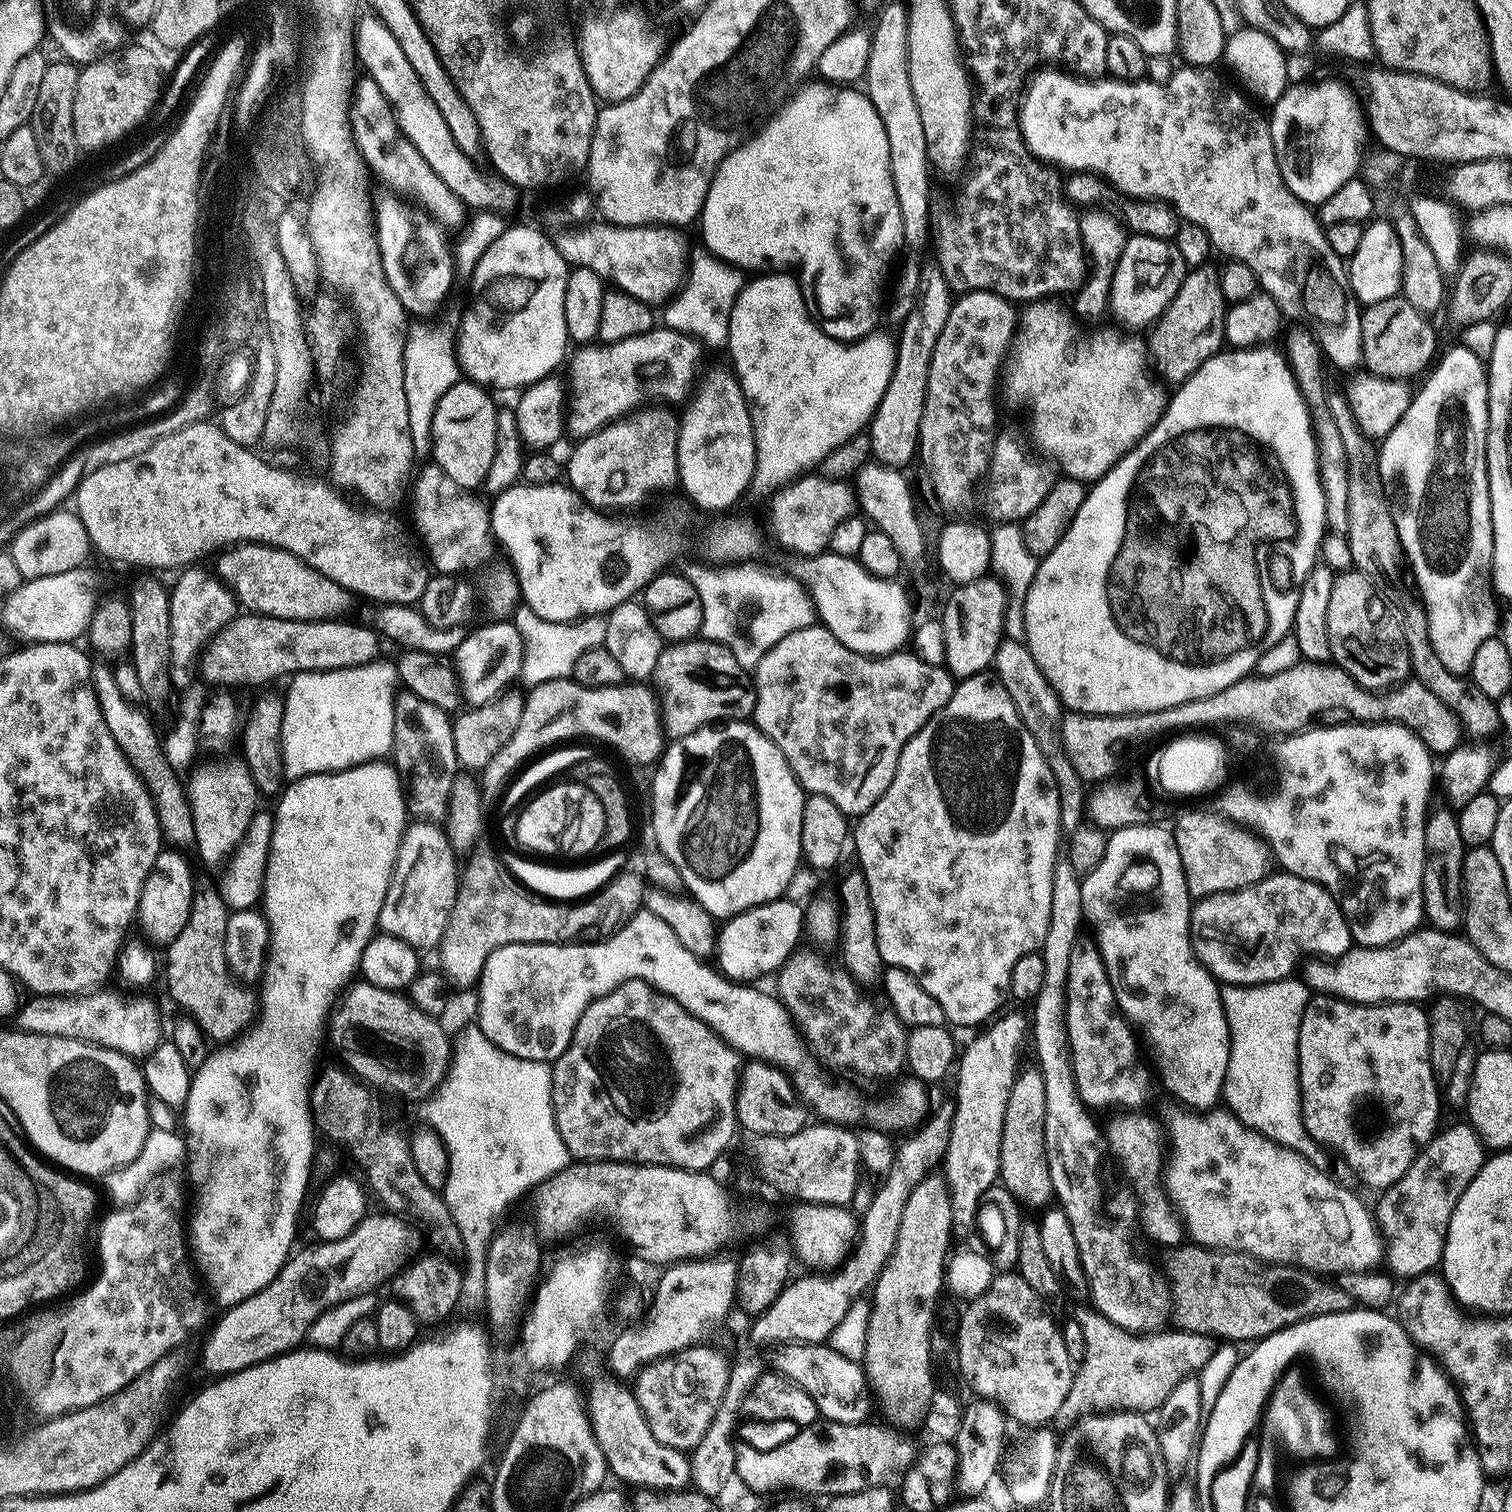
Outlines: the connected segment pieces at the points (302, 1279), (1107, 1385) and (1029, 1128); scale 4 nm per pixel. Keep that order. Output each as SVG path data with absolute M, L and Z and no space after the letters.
M381 1213L365 1215L355 1230L341 1235L338 1241L326 1240L308 1251L299 1249L263 1290L225 1309L200 1356L209 1377L230 1376L293 1351L307 1339L310 1325L326 1309L353 1296L367 1295L384 1280L393 1279L407 1261L411 1227L403 1217Z
M1087 1303L1076 1308L1074 1323L1082 1328L1085 1357L1078 1362L1070 1382L1070 1394L1062 1402L1059 1419L1075 1422L1094 1412L1123 1410L1152 1414L1170 1398L1170 1390L1186 1376L1196 1376L1206 1366L1214 1347L1211 1336L1181 1330L1161 1330L1151 1334L1127 1332L1114 1326Z
M1021 1067L1006 1102L1006 1118L1002 1122L1000 1175L1004 1187L1023 1205L1043 1209L1053 1199L1050 1166L1046 1158L1044 1127L1046 1126L1046 1082L1039 1067Z

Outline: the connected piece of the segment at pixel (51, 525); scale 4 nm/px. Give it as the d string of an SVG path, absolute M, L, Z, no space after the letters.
M53 510L44 516L30 521L15 533L10 541L10 551L14 558L14 566L18 566L24 580L42 578L50 574L66 574L66 570L74 570L85 563L90 552L90 543L86 534L86 526L82 526L75 511Z

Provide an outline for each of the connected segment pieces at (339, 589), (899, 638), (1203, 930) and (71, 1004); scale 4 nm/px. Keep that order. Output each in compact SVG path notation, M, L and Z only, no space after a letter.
M241 542L221 551L214 572L236 597L245 613L287 620L328 620L350 600L350 594L338 582L330 582L318 570L294 554L268 544Z
M830 550L819 556L805 556L795 561L795 579L799 580L812 600L819 623L850 650L863 656L889 656L909 643L914 628L912 608L904 588L895 579L887 580L870 574L860 561L839 556Z
M1280 870L1277 876L1269 874L1257 884L1233 892L1219 892L1197 899L1190 931L1199 943L1201 940L1204 944L1217 944L1221 948L1211 967L1217 981L1224 984L1265 984L1286 980L1295 973L1292 971L1299 966L1303 956L1335 958L1346 954L1354 944L1346 918L1334 897L1321 884L1298 878L1286 870Z
M94 990L79 996L55 996L53 998L32 998L29 1004L21 1003L15 1013L15 1027L22 1032L65 1036L85 1040L87 1044L101 1044L123 1056L143 1058L150 1055L160 1043L160 1012L152 1000L144 998L134 1002L114 992Z

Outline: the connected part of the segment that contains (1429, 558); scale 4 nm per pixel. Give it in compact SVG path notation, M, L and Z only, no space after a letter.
M1452 348L1442 356L1423 377L1424 385L1415 389L1410 410L1402 414L1402 422L1379 441L1383 467L1378 477L1384 482L1383 491L1390 497L1391 520L1394 526L1400 525L1400 534L1405 537L1404 542L1415 560L1419 573L1415 583L1420 590L1422 607L1428 614L1430 646L1434 646L1434 654L1438 654L1438 662L1442 662L1446 670L1468 674L1478 646L1497 635L1502 620L1501 613L1496 613L1498 600L1492 582L1494 534L1486 454L1488 374L1485 361L1479 360L1468 348Z

